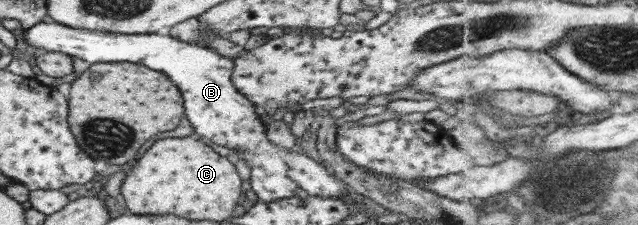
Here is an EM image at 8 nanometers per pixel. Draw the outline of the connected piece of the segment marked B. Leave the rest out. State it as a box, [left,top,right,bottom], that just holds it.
[23,21,354,202]

